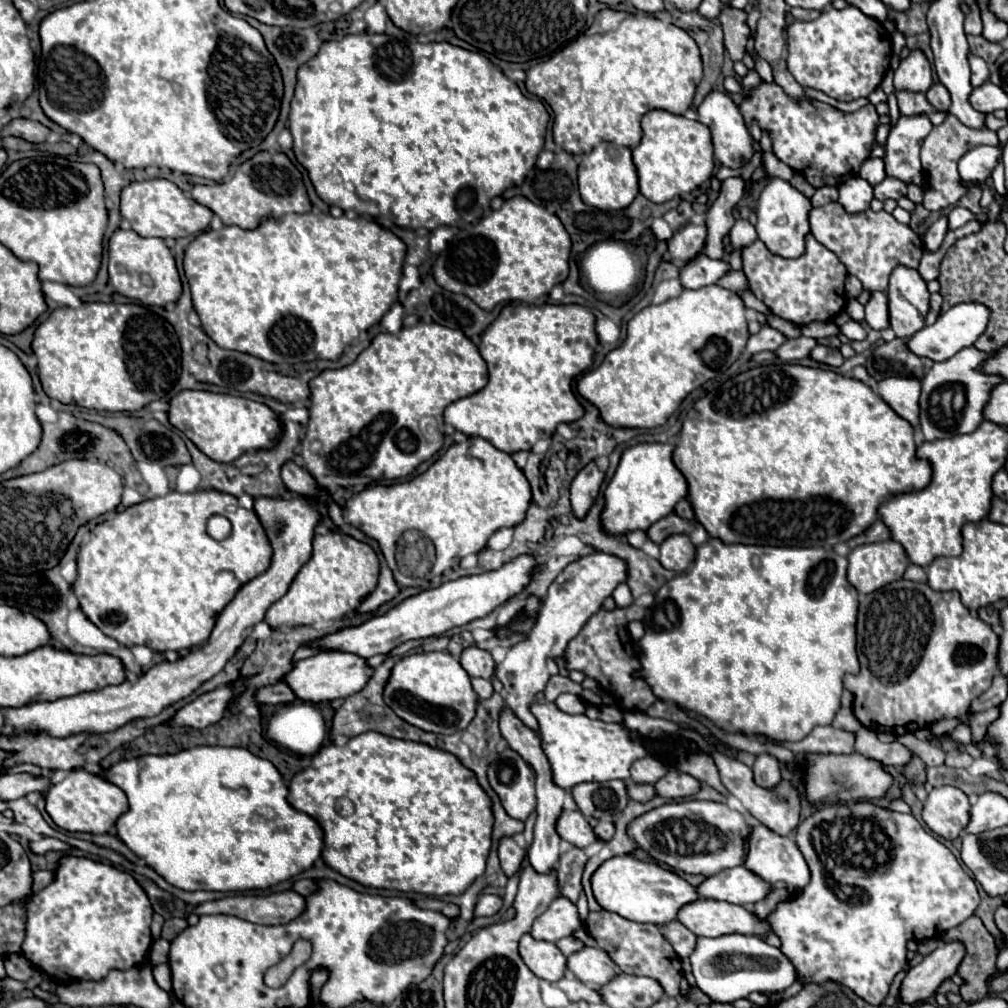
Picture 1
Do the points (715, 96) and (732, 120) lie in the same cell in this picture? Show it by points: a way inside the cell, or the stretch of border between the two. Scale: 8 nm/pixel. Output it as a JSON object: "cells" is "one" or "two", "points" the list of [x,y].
{"cells":"one","points":[[729,120]]}

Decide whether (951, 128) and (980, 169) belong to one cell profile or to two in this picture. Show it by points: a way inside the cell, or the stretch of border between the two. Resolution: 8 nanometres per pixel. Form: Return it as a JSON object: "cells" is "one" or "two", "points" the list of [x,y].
{"cells":"two","points":[[964,181],[960,177],[958,163],[969,150],[973,150],[977,146],[1001,145]]}

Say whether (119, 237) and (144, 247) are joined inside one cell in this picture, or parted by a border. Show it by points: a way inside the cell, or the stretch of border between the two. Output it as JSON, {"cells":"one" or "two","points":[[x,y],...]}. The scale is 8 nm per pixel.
{"cells":"one","points":[[131,242]]}

